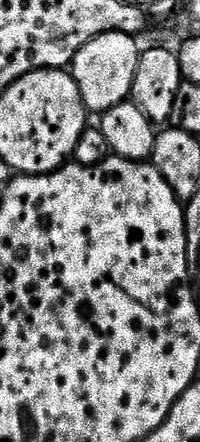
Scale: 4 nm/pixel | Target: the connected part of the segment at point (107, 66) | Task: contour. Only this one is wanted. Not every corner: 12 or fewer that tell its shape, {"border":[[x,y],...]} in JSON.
{"border":[[135,35],[94,37],[70,65],[89,112],[131,96]]}

